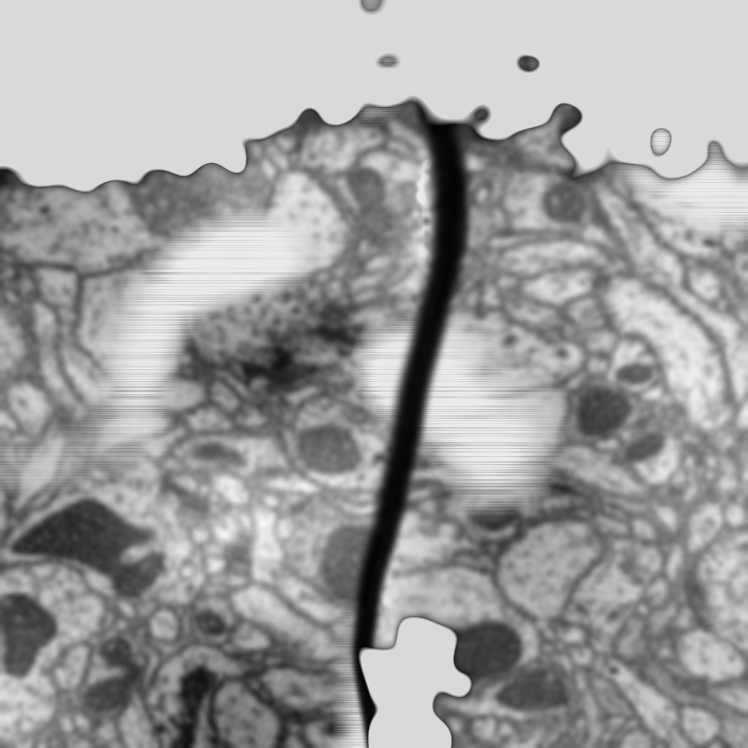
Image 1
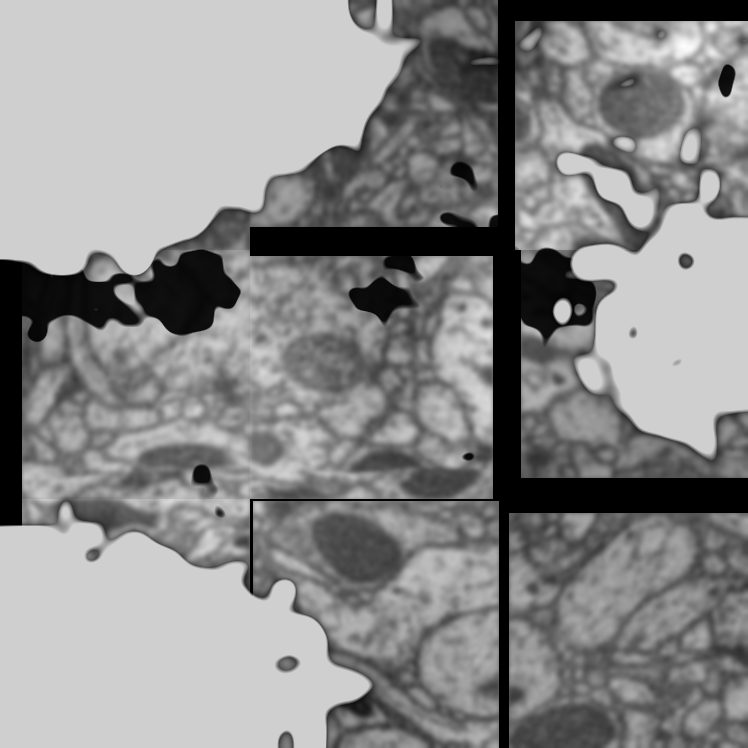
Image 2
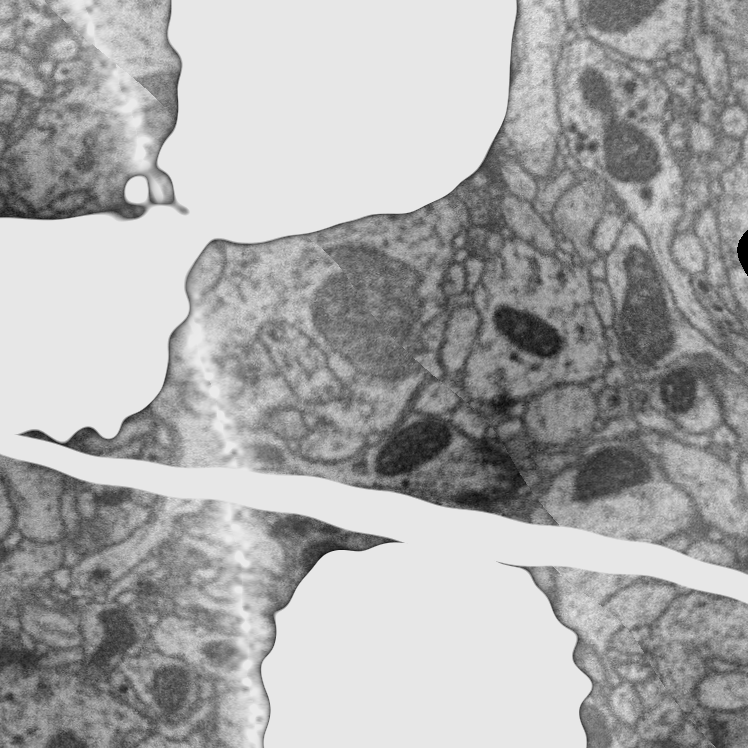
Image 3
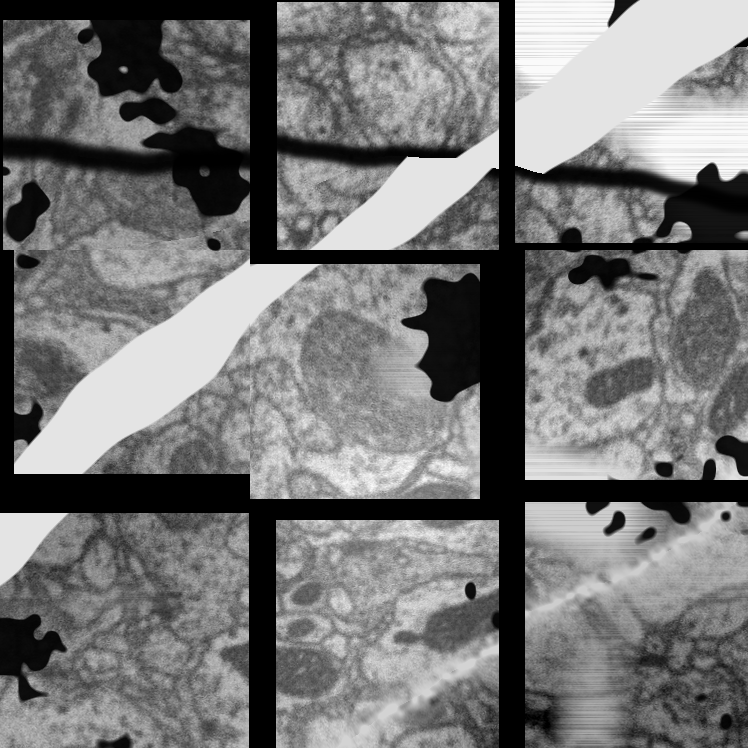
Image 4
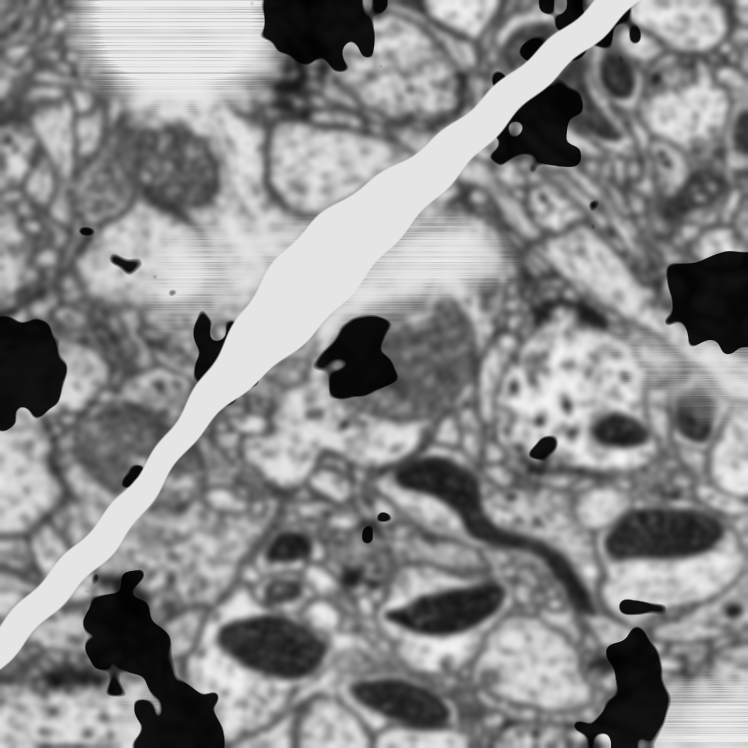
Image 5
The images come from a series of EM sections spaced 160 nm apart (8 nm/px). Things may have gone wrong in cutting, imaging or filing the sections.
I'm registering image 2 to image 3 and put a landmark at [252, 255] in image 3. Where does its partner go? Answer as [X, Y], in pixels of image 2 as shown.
[249, 297]

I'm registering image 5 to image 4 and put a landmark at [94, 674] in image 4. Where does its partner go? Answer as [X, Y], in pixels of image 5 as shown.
[89, 675]

